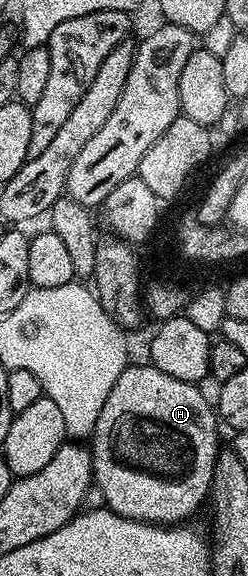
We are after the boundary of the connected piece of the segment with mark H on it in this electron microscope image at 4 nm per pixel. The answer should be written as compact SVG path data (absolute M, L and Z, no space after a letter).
M151 364L125 366L114 388L110 388L110 396L106 396L102 412L98 412L98 424L90 439L94 486L107 509L135 522L175 526L187 523L191 519L188 517L203 502L205 505L209 501L212 473L218 457L218 414L200 389L197 383L174 380L174 376L166 376L166 372Z

